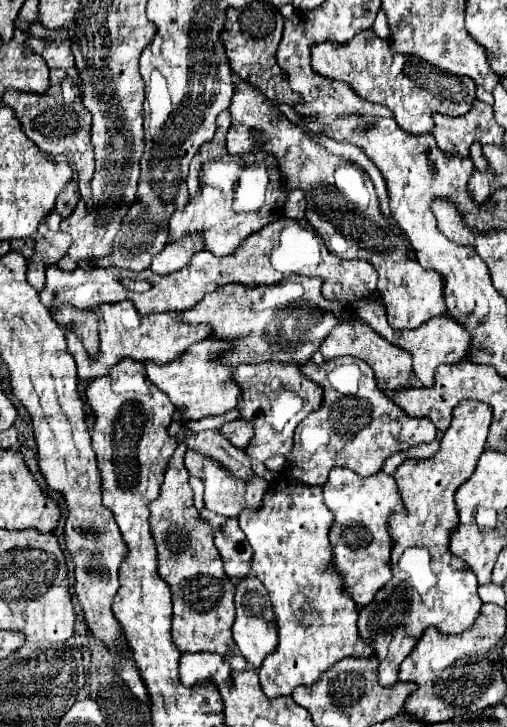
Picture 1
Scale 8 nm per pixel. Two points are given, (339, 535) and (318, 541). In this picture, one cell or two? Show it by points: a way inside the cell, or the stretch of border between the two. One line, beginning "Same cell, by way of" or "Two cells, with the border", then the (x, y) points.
Two cells, with the border (322, 486), (324, 503), (334, 514), (334, 522), (329, 532), (332, 560), (327, 564), (326, 568), (327, 570), (335, 571), (343, 579), (343, 591)

